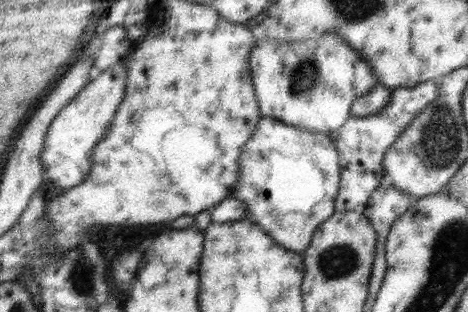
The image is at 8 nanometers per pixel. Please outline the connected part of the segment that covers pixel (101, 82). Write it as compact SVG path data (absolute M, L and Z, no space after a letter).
M126 60L113 64L89 83L54 116L46 133L41 161L45 181L63 189L79 185L90 174L92 149L99 140L104 140L108 125L124 98L127 81Z

